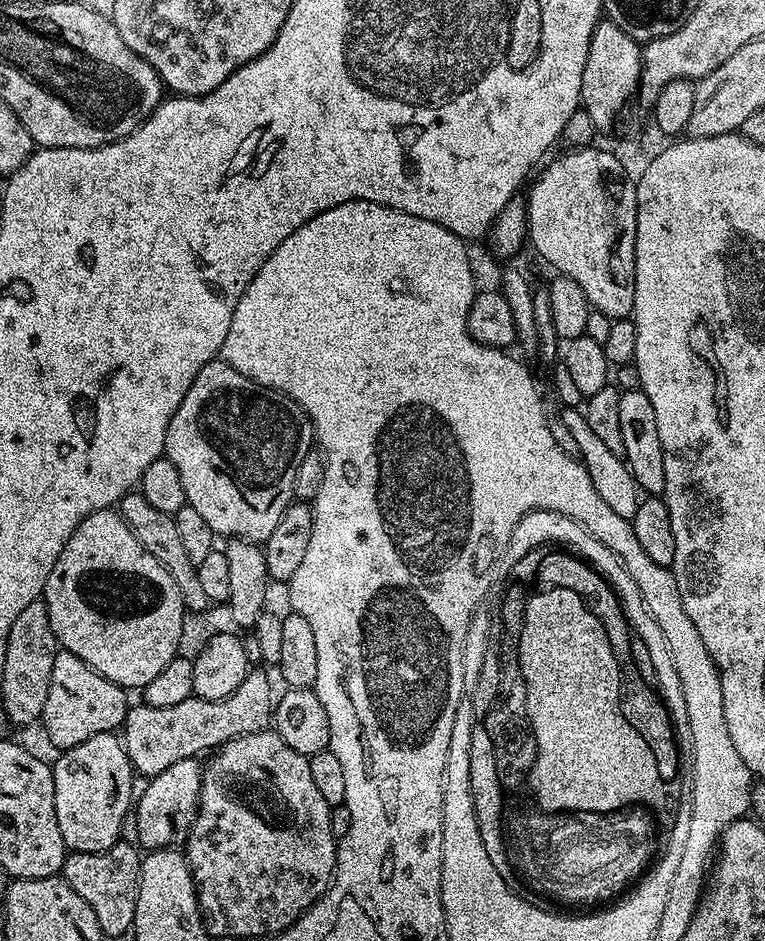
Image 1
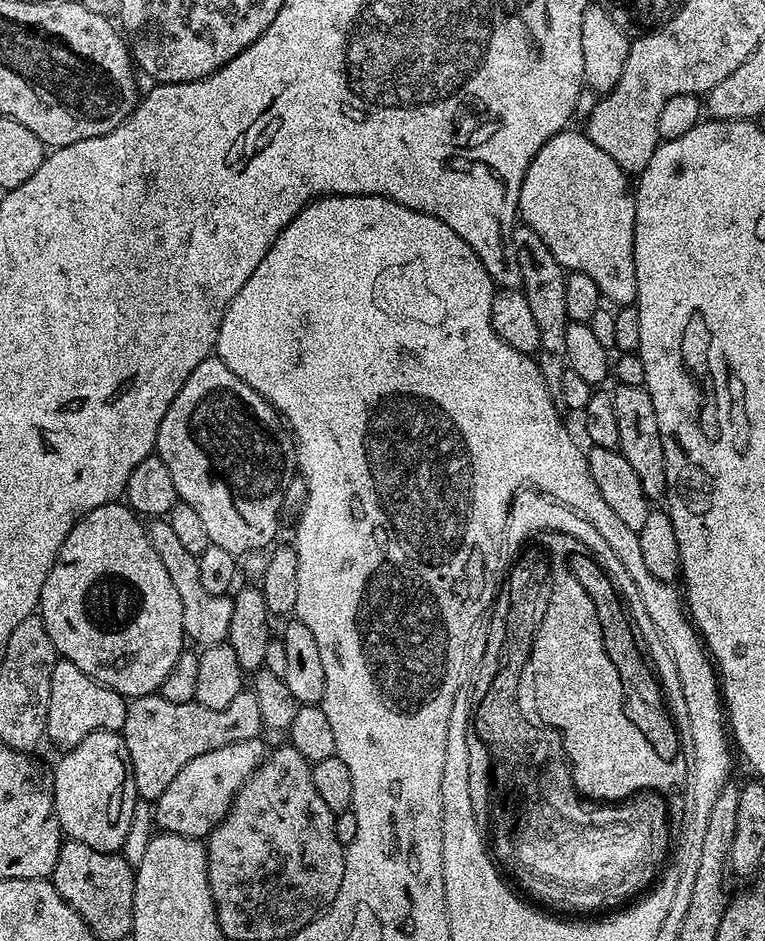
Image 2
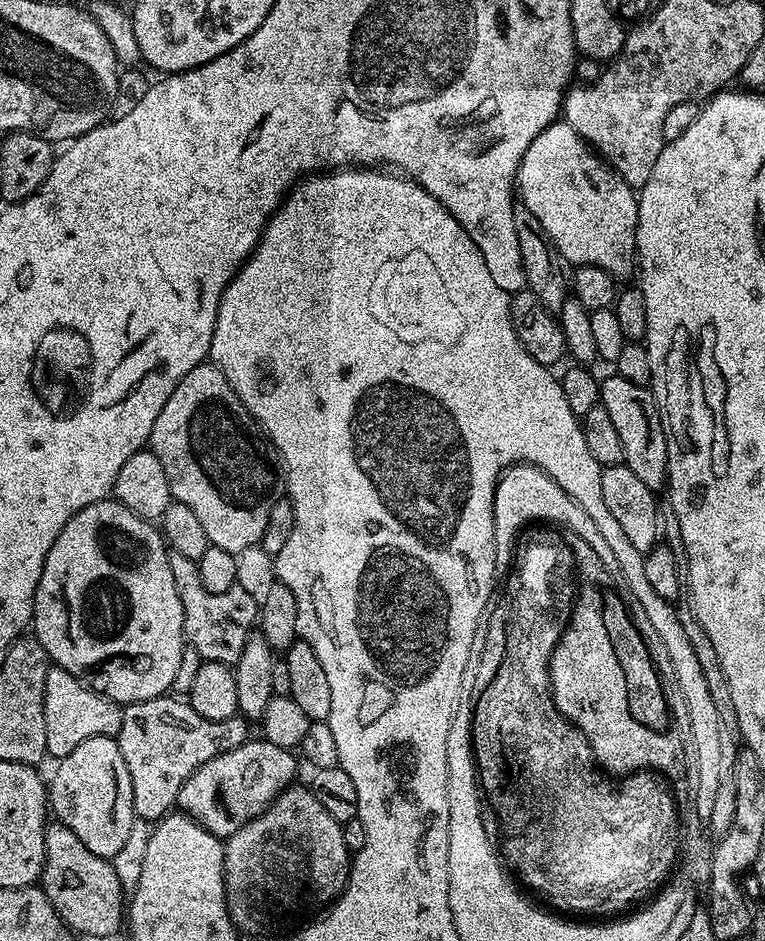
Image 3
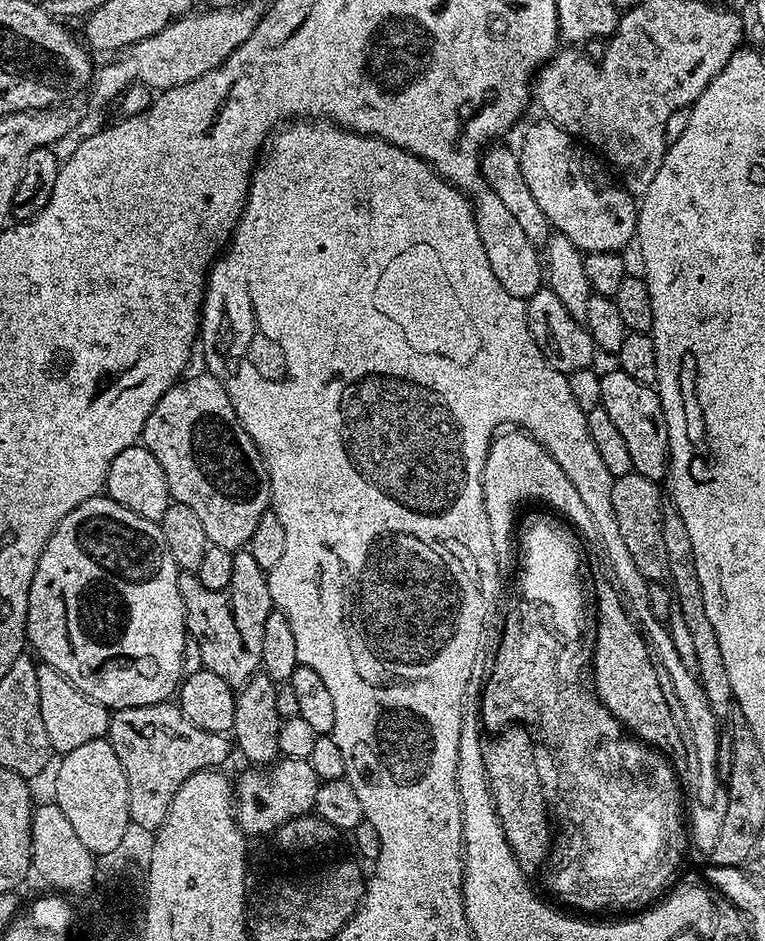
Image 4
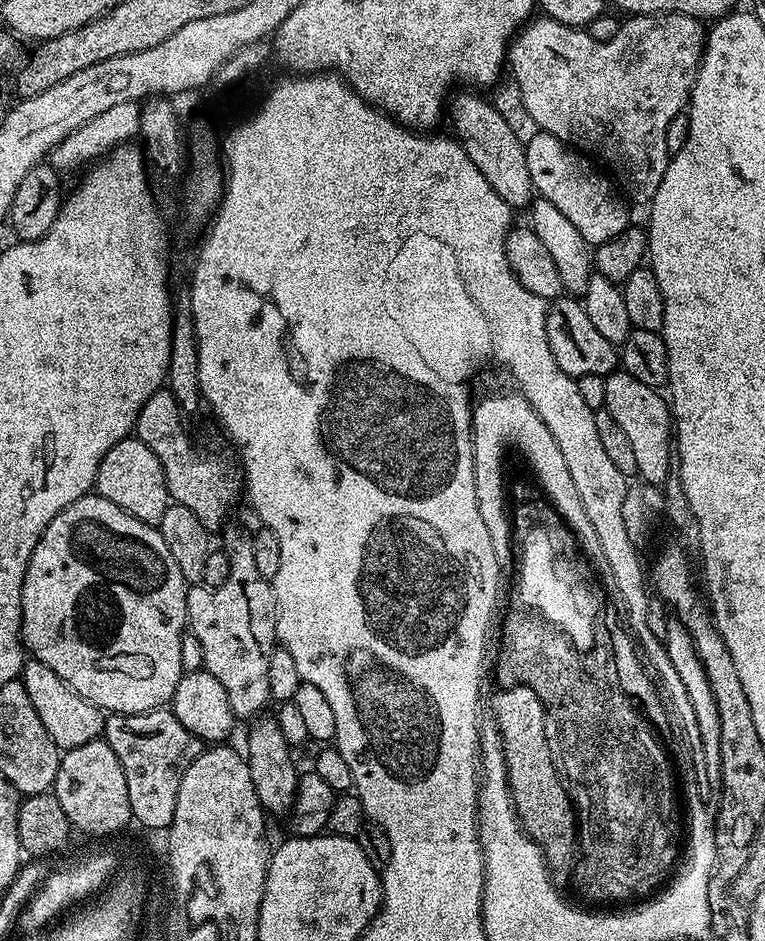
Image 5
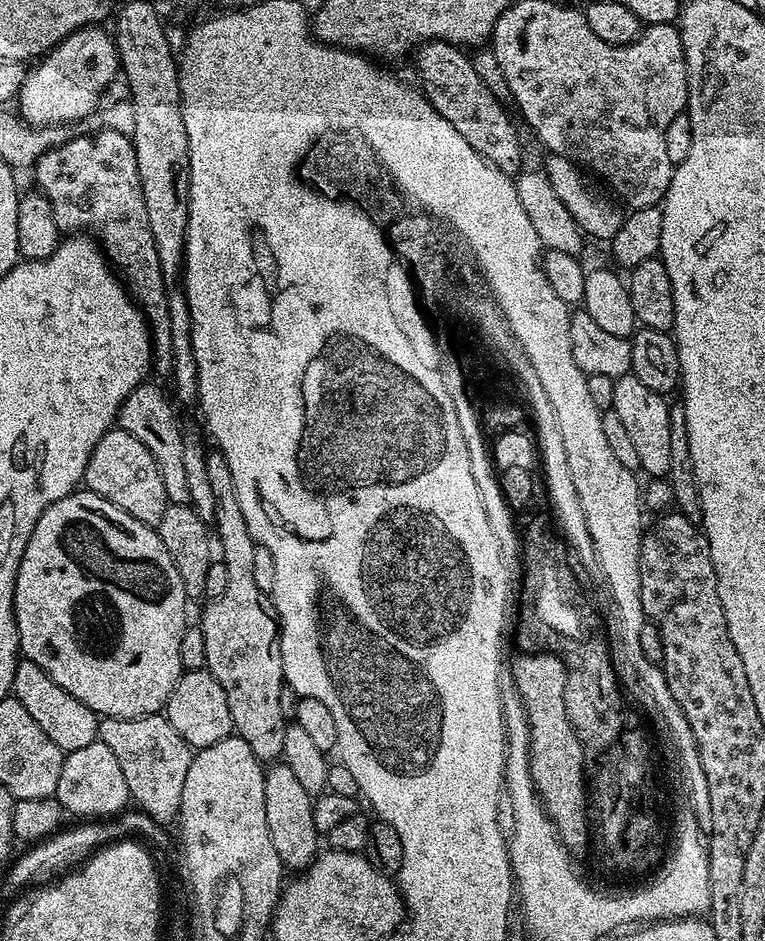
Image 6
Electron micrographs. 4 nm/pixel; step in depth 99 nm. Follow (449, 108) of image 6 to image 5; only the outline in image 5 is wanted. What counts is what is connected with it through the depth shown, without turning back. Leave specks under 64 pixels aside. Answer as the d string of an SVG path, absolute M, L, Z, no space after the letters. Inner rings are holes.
M457 91L450 100L450 116L452 112L452 124L456 127L455 139L466 150L470 162L478 166L482 178L494 186L494 194L498 194L502 202L506 202L513 210L527 209L534 199L534 189L530 166L526 166L525 141L522 136L520 140L511 122L490 101L475 96L472 93L475 91L464 91L468 92Z

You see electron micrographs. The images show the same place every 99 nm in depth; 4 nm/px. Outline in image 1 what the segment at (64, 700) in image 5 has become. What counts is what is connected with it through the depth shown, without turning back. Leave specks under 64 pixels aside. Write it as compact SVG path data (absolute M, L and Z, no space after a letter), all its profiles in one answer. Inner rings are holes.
M60 650L54 658L54 670L50 670L50 690L46 694L46 706L42 717L44 732L56 750L73 748L86 738L103 732L115 733L121 727L130 707L129 693L98 674L82 658Z

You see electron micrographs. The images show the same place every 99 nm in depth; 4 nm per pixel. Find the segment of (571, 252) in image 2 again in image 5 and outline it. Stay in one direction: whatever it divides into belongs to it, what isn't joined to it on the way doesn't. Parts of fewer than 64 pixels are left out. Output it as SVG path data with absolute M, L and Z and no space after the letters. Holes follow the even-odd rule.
M539 130L533 133L532 137L527 137L524 149L535 195L554 202L570 223L578 226L578 234L582 234L590 246L605 244L610 238L622 234L622 230L629 227L630 220L624 209L625 201L618 195L613 181L603 171L595 172L593 161L587 155L554 138L554 134Z

